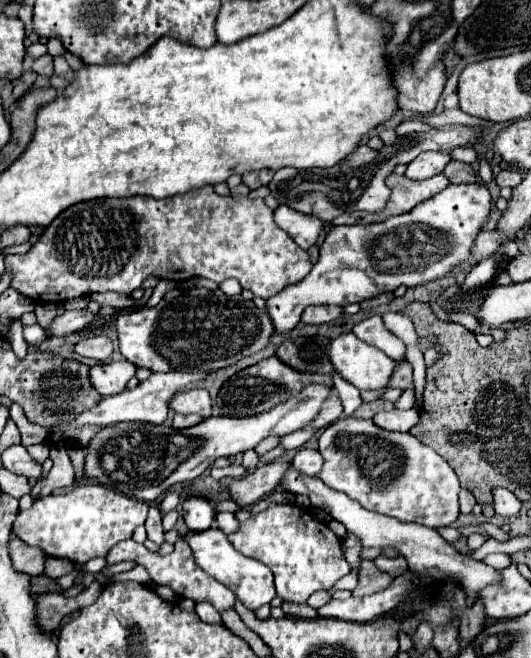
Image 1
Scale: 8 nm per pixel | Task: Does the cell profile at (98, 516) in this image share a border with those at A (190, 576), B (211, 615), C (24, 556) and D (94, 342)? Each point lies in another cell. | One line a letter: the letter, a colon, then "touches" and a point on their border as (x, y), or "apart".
A: touches (116, 544)
B: apart
C: touches (31, 545)
D: apart

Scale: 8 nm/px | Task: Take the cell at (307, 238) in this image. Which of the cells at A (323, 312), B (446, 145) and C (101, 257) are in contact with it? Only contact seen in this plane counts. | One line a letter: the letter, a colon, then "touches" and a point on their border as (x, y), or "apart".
A: apart
B: touches (302, 212)
C: touches (287, 233)

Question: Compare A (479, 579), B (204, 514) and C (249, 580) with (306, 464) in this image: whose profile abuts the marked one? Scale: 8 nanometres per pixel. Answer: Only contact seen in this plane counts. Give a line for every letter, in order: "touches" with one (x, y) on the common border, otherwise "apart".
A: touches (301, 473)
B: apart
C: apart

